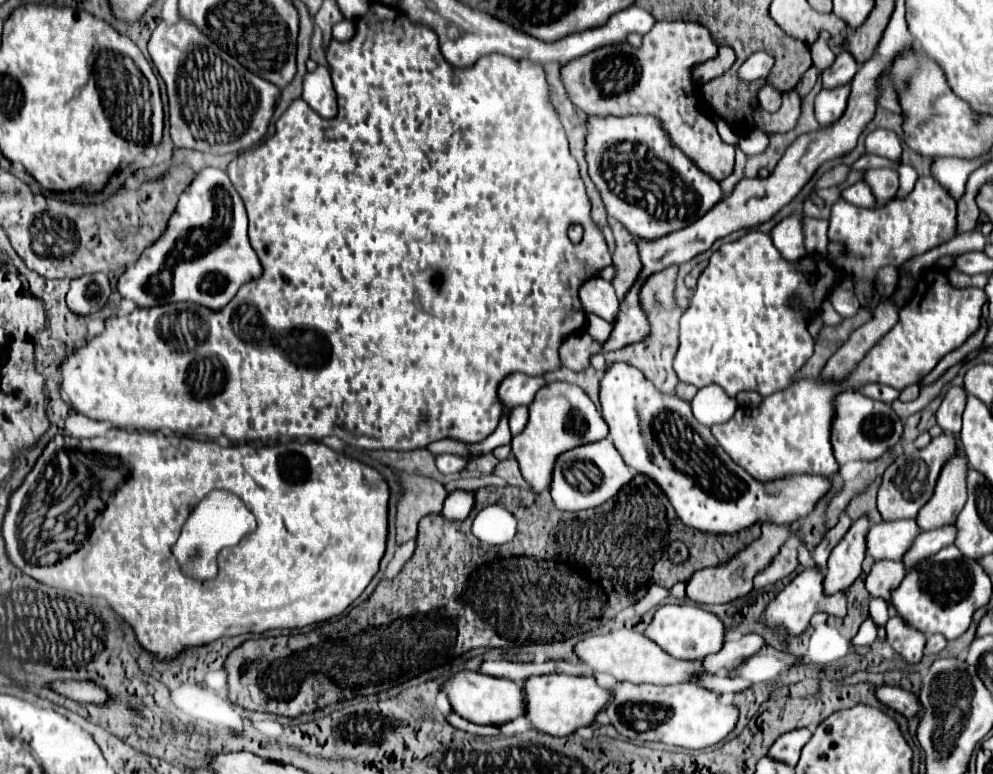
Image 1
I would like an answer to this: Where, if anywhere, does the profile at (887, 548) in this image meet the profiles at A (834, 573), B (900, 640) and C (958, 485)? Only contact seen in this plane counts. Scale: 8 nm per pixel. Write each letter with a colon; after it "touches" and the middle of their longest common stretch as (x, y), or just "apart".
A: touches (865, 539)
B: apart
C: touches (917, 525)

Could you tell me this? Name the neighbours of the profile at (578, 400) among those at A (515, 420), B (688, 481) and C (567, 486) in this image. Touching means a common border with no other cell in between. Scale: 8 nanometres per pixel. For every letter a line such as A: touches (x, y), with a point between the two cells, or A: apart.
A: touches (526, 422)
B: touches (605, 422)
C: touches (567, 451)

